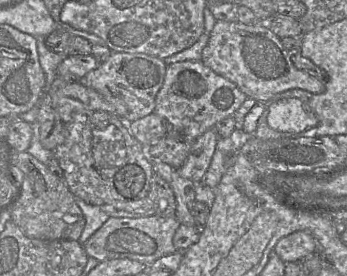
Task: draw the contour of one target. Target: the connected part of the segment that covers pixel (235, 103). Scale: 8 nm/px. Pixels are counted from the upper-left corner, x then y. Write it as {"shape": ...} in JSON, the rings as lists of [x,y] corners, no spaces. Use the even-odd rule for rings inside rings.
{"shape":[[[201,61],[167,65],[163,84],[156,94],[154,113],[165,125],[165,136],[192,142],[226,117],[233,116],[247,96],[230,80],[215,73]]]}

